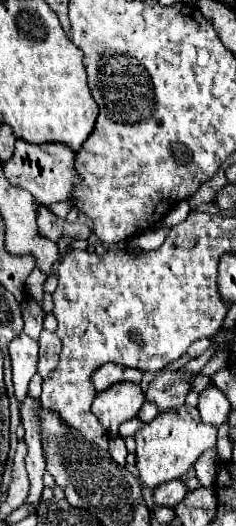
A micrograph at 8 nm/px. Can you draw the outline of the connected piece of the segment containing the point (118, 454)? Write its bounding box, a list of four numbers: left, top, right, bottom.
[109,435,127,467]

